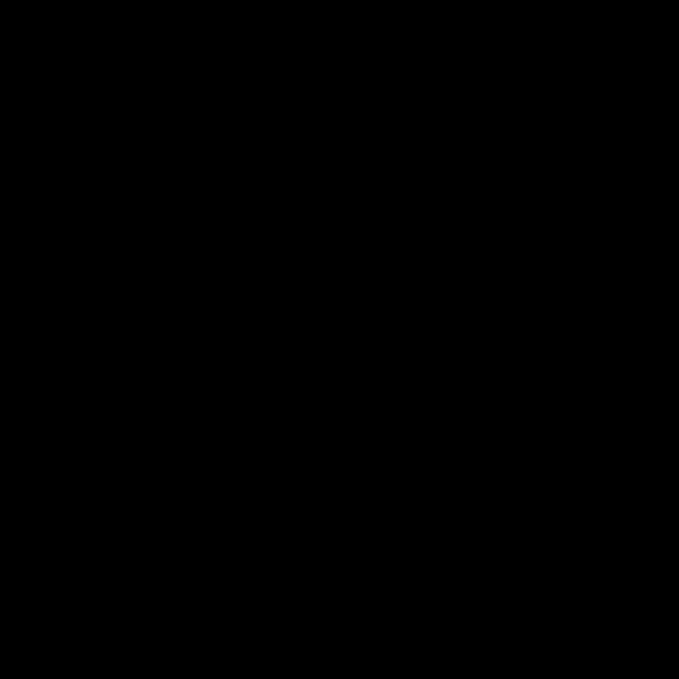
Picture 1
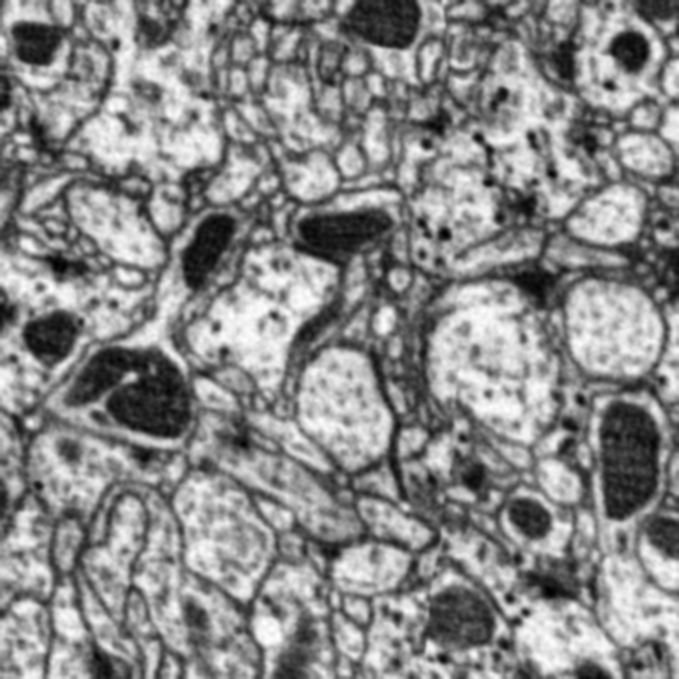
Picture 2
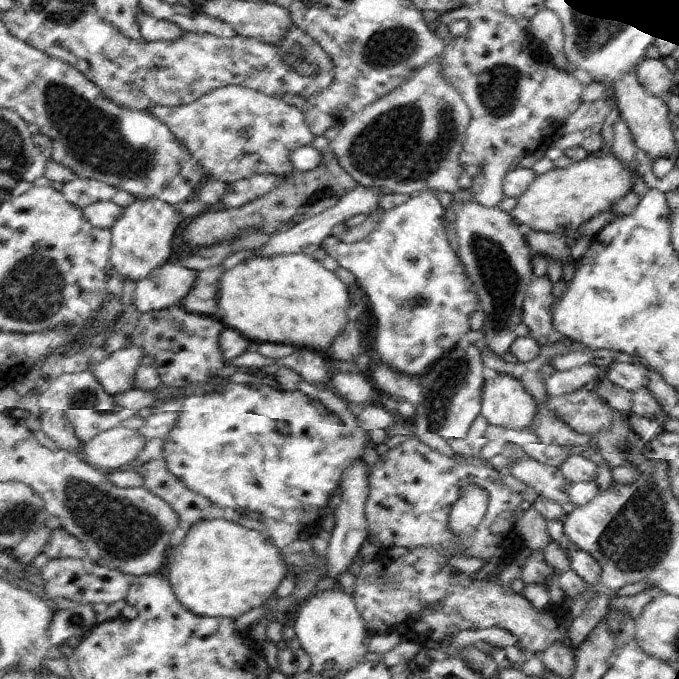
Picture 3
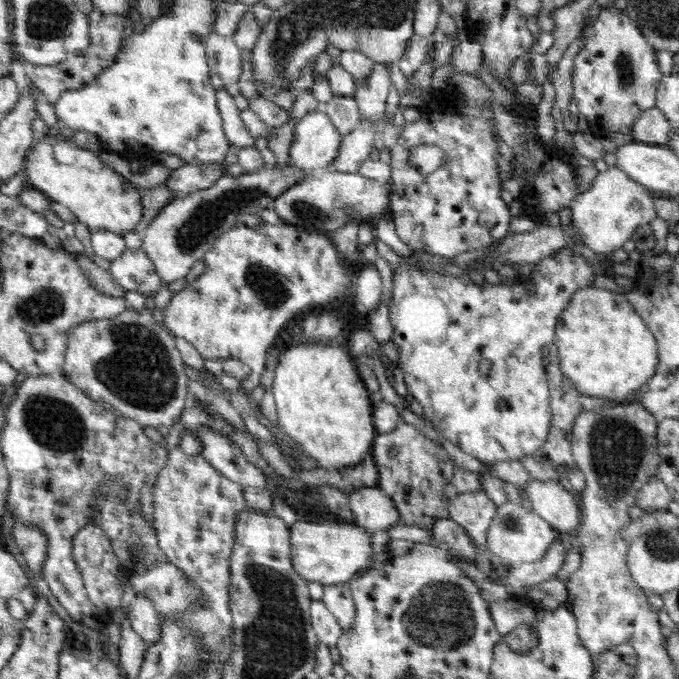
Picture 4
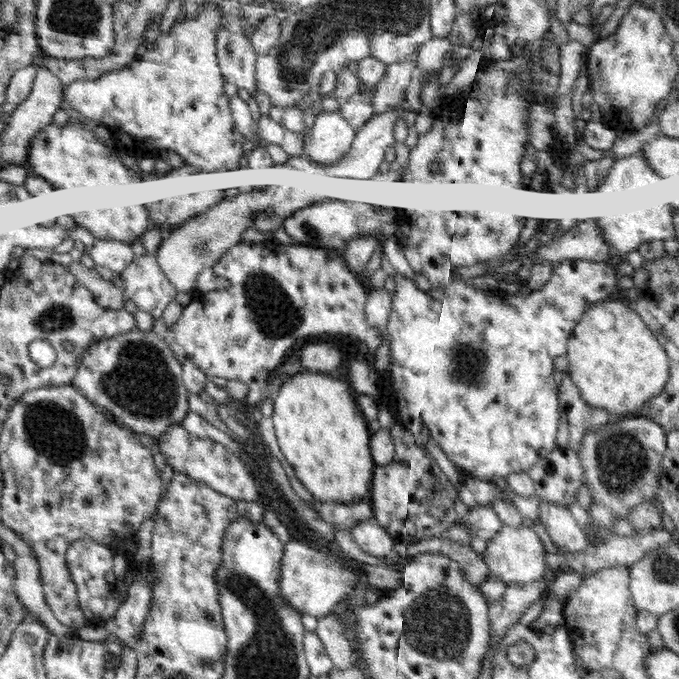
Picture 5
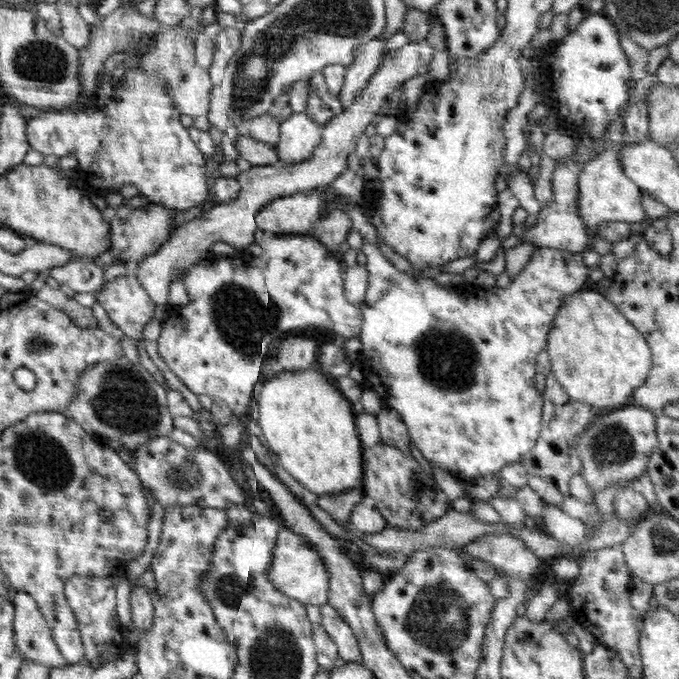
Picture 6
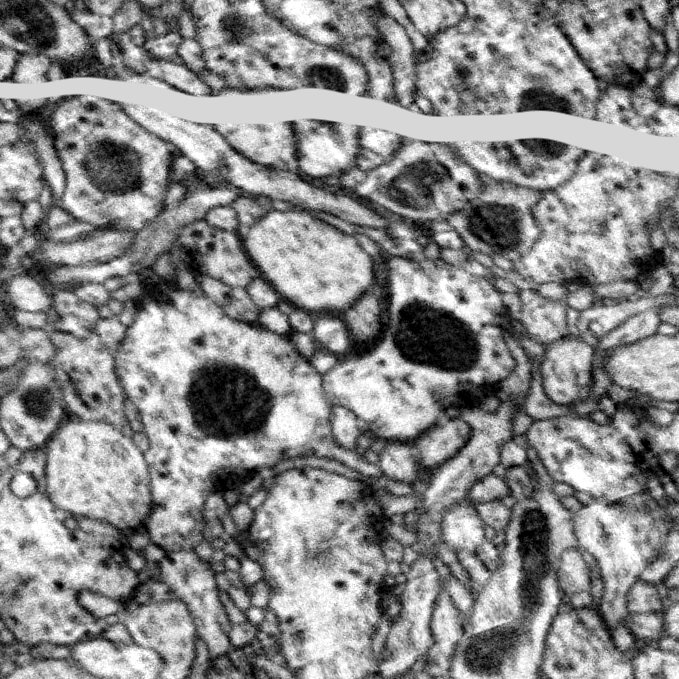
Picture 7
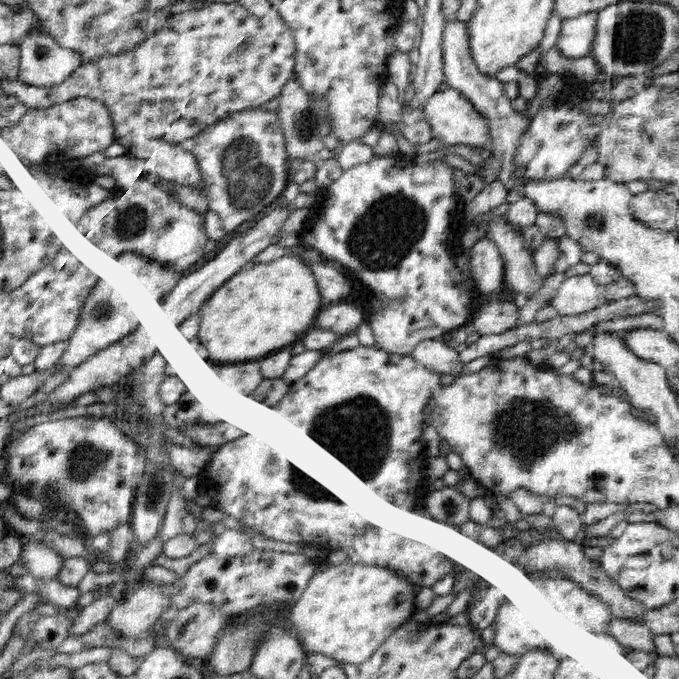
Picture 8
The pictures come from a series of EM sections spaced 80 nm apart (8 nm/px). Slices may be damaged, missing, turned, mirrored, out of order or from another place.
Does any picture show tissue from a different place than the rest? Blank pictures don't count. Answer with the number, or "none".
none

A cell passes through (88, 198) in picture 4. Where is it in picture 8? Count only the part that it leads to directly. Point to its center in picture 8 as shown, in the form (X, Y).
(515, 3)

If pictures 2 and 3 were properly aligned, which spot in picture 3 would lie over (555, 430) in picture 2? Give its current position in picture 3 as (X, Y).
(170, 467)

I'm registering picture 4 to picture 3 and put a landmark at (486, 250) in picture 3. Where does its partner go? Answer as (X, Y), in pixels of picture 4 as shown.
(185, 242)

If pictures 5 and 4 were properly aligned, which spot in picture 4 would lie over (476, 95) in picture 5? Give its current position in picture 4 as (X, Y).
(458, 111)

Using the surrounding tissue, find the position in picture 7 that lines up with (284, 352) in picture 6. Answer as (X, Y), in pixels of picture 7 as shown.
(375, 321)

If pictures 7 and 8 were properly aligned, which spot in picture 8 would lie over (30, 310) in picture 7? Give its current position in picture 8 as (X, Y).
(176, 601)

